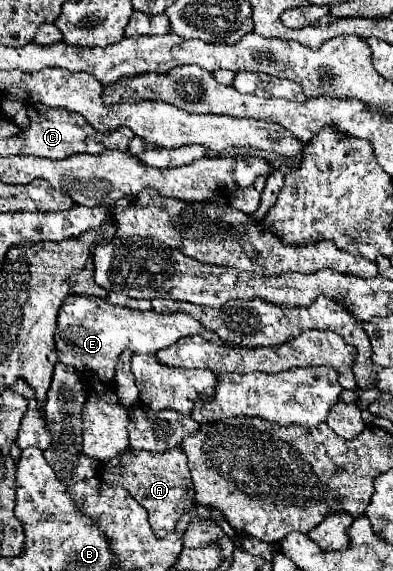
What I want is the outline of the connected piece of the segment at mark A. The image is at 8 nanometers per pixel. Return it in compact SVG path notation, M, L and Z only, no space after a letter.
M181 448L167 452L143 452L143 450L125 450L119 458L113 458L101 464L101 478L109 486L121 486L147 510L151 528L157 538L165 538L175 530L175 522L189 512L195 504L195 492L191 474L187 468L187 456Z

